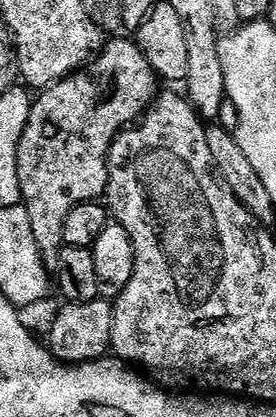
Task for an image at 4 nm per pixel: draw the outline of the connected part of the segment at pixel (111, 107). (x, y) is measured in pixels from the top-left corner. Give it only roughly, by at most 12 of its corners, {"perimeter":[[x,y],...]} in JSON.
{"perimeter":[[105,42],[35,96],[18,185],[45,264],[107,192],[112,140],[158,76]]}

